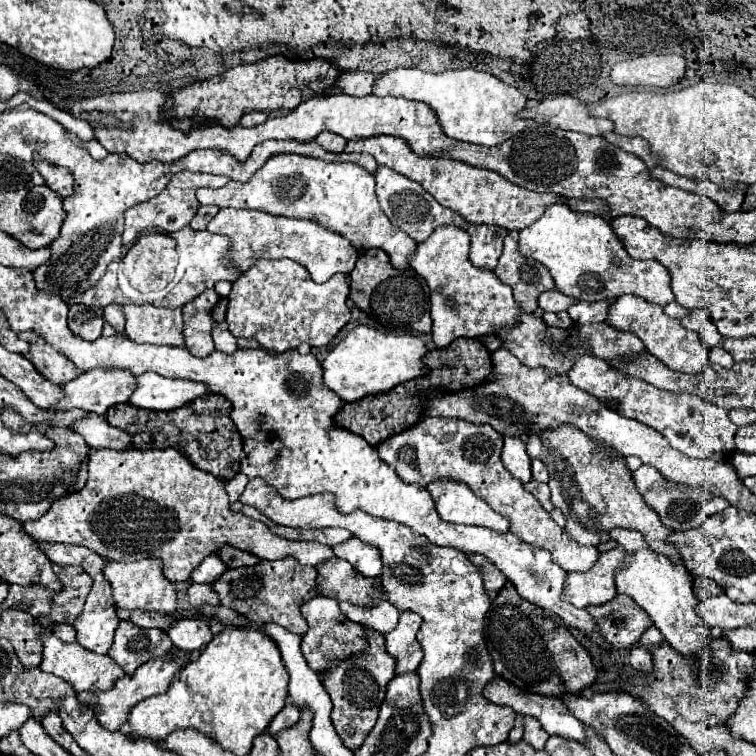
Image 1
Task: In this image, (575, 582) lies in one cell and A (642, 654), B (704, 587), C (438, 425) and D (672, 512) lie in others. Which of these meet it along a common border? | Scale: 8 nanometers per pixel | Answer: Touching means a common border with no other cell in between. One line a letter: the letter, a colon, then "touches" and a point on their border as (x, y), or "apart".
A: apart
B: apart
C: touches (588, 569)
D: apart

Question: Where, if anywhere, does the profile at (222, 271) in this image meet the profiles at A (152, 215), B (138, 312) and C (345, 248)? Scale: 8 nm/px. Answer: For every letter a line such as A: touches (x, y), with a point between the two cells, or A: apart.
A: touches (181, 228)
B: touches (173, 308)
C: touches (228, 251)

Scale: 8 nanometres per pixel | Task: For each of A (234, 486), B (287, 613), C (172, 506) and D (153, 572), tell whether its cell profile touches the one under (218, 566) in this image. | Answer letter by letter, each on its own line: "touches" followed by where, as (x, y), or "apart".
A: apart
B: touches (219, 576)
C: touches (201, 562)
D: apart

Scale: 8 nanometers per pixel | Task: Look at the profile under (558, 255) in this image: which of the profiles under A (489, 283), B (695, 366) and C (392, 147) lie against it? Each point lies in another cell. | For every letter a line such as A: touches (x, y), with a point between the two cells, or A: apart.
A: apart
B: touches (639, 297)
C: touches (540, 215)

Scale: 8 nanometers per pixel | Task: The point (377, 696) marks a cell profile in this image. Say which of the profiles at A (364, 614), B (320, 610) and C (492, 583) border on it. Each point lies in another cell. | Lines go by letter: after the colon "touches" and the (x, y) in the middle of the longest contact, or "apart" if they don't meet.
A: touches (375, 630)
B: touches (351, 656)
C: apart

